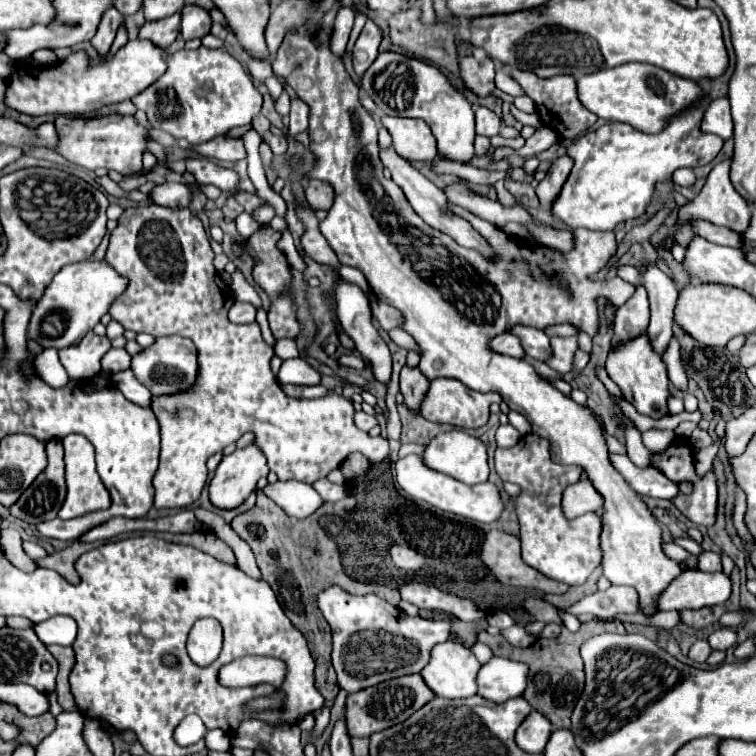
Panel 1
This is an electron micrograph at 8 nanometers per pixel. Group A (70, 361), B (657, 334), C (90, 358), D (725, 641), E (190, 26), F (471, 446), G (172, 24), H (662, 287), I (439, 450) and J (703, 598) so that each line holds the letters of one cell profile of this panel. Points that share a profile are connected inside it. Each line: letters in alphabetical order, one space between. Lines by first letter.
A C
B H
D
E
F I
G
J

